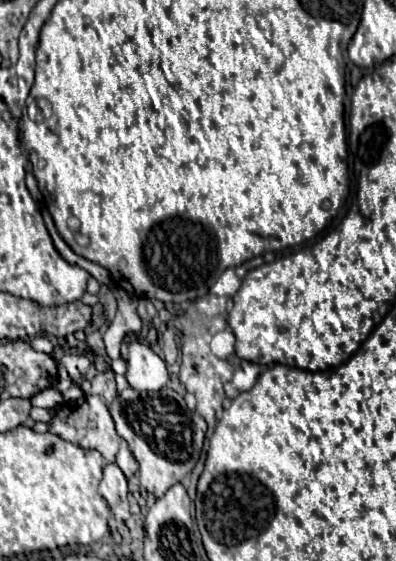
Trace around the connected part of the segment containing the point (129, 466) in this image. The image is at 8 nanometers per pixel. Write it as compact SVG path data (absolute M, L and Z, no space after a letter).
M124 441L120 443L120 451L116 455L116 465L124 471L124 475L130 479L136 471L138 471L138 465L136 465L136 459L132 457L128 445L124 445Z

